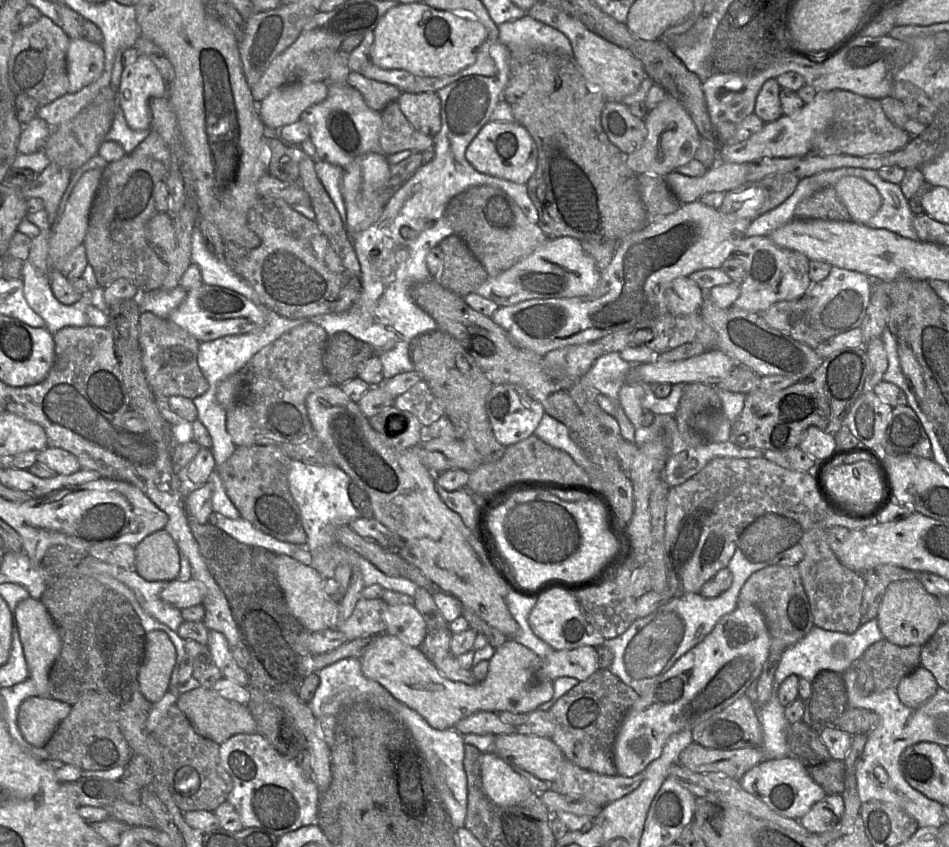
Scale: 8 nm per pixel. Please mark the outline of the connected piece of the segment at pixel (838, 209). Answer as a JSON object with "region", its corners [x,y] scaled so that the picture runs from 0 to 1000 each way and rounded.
{"region":[[[878,220],[868,221],[843,238],[838,247],[838,259],[872,259],[896,261],[896,255],[883,234]]]}

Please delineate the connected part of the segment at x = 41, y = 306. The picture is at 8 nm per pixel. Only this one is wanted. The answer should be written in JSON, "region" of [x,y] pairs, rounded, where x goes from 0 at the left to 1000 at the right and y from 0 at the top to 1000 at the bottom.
{"region":[[[31,307],[24,309],[22,329],[30,360],[46,378],[54,394],[68,386],[95,385],[91,370],[97,361],[95,341],[79,359],[65,359],[55,346],[52,327],[42,322]]]}

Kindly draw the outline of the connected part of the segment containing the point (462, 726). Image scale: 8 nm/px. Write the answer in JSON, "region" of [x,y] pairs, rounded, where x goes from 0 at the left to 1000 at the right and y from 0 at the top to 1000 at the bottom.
{"region":[[[507,839],[497,843],[478,857],[478,861],[487,868],[529,868],[538,865],[553,865],[552,858],[543,860],[542,857],[531,854],[527,850],[522,841]]]}

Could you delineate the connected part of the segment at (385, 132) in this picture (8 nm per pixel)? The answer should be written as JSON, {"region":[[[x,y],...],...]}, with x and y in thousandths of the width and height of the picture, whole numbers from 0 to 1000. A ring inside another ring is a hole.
{"region":[[[418,119],[410,122],[400,135],[400,181],[412,184],[426,177],[446,179],[457,172],[457,163],[437,153]]]}

